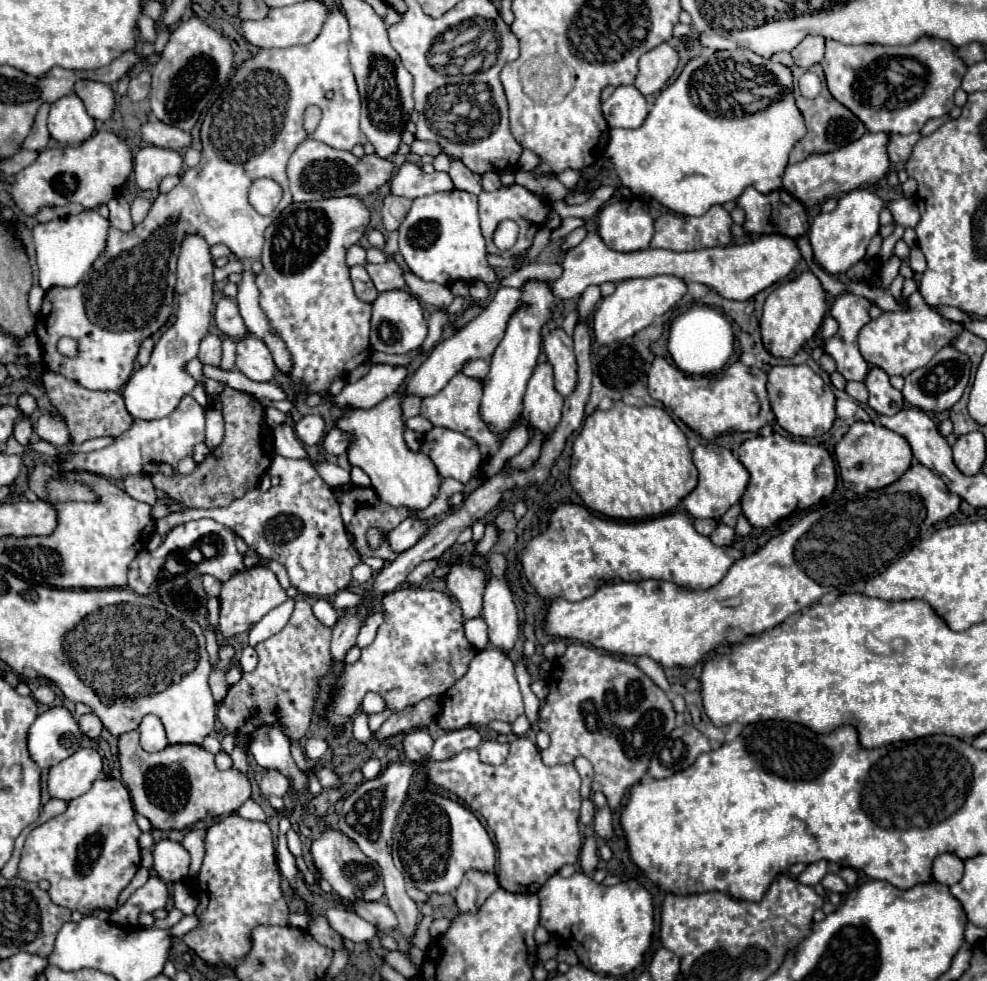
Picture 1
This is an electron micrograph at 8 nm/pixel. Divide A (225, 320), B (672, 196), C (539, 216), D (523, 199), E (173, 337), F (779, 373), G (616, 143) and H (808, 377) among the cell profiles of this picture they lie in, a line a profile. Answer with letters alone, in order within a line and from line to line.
A
B G
C D
E
F H

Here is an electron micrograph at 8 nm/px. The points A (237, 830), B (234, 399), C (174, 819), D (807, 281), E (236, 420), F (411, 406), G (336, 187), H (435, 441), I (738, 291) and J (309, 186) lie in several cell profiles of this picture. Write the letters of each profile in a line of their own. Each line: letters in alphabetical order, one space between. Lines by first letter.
A
B E
C
D
F
G J
H
I

